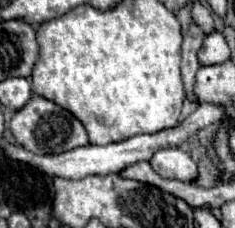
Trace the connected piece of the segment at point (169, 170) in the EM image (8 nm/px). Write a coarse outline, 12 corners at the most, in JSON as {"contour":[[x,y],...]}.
{"contour":[[180,148],[156,152],[150,164],[162,178],[192,182],[198,162]]}

